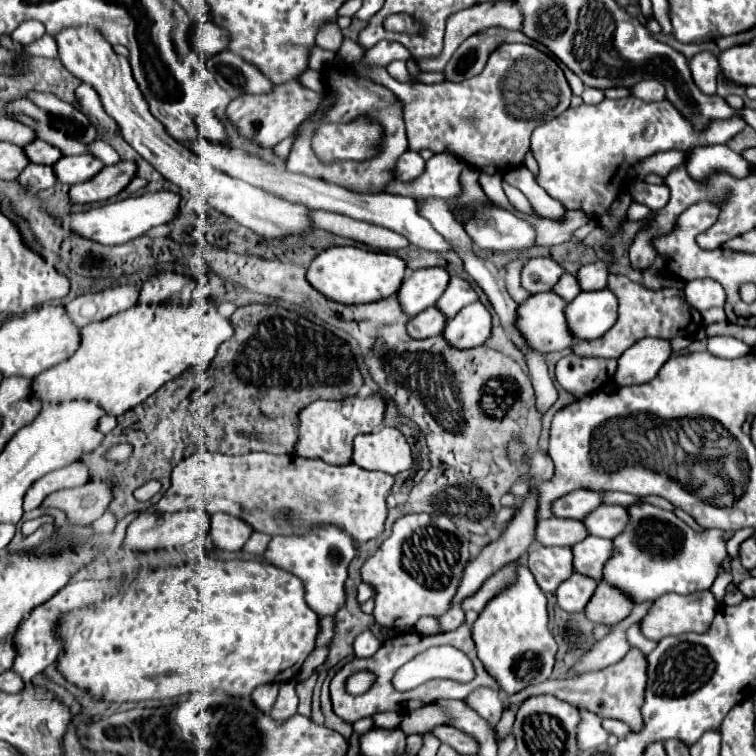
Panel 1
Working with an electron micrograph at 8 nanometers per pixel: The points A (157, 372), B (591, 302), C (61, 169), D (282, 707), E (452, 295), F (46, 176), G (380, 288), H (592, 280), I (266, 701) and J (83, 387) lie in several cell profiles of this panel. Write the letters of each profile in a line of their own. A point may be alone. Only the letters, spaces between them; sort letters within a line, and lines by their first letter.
A J
B
C
D
E
F
G
H
I

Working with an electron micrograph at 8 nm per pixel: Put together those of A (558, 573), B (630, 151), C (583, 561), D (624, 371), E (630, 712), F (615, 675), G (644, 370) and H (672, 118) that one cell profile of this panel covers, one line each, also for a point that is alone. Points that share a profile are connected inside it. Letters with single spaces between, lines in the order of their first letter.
A
B H
C
D G
E F

